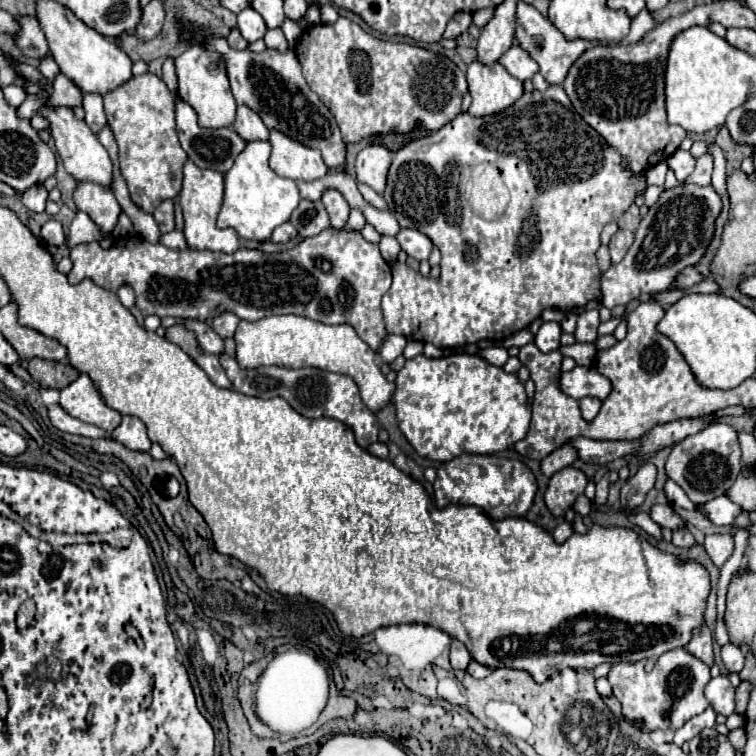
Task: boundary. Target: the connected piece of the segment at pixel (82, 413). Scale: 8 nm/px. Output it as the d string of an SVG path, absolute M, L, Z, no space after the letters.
M81 374L73 384L61 390L59 404L73 418L95 424L105 432L113 432L113 428L117 428L121 422L121 414L105 404L103 396L87 374Z

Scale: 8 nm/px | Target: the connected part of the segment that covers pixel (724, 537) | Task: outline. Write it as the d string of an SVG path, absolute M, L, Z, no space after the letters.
M711 534L705 536L705 550L717 568L733 554L733 536L731 534Z

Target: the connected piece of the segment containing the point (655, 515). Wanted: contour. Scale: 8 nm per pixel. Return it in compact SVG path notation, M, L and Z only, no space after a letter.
M655 504L655 506L651 506L649 516L651 516L653 522L657 522L659 526L669 528L669 530L675 530L675 528L683 526L683 518L673 510L671 504Z

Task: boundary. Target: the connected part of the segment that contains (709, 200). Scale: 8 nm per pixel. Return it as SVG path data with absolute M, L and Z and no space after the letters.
M679 184L671 190L661 192L657 204L653 204L647 216L641 220L635 232L635 242L619 264L611 264L601 276L603 300L601 304L609 310L619 304L629 304L635 298L663 292L671 286L675 276L701 260L709 246L715 230L715 218L721 210L721 198L711 186L685 186Z

